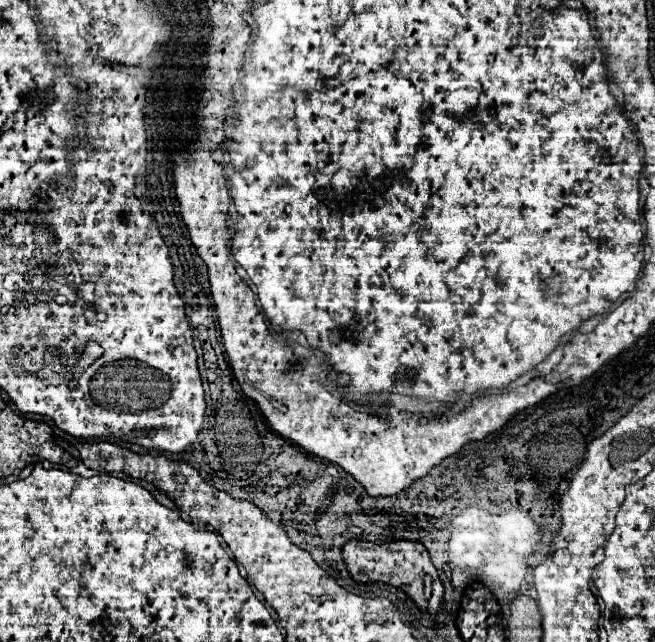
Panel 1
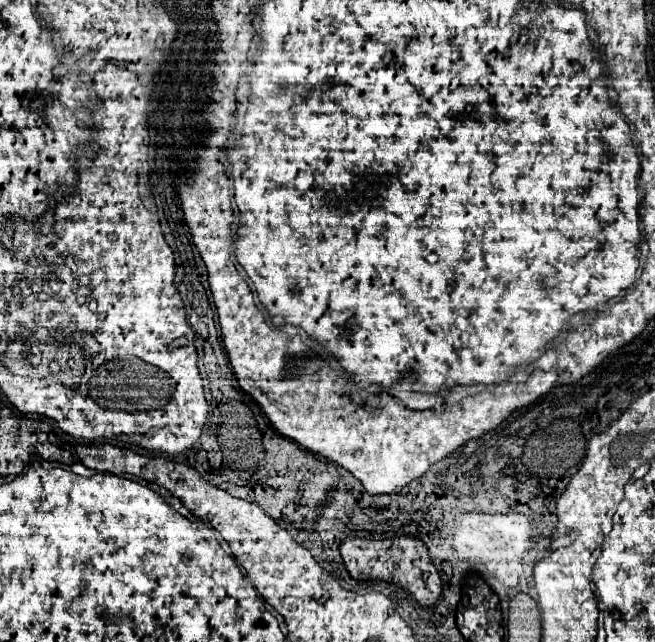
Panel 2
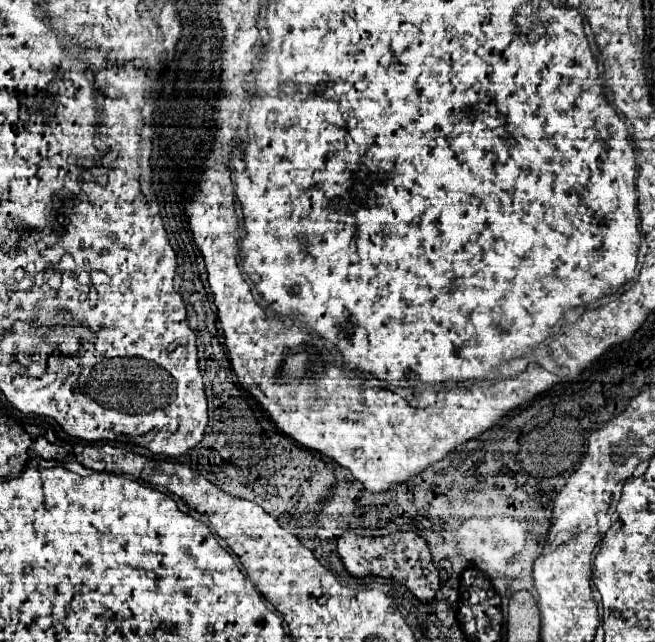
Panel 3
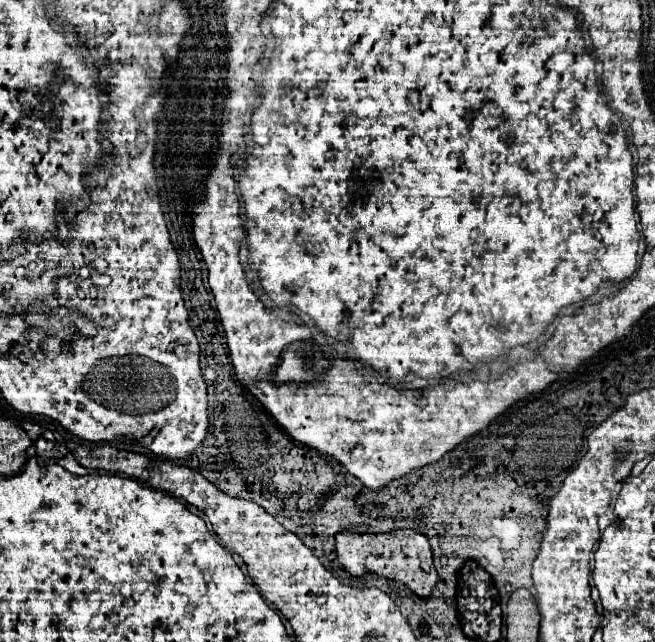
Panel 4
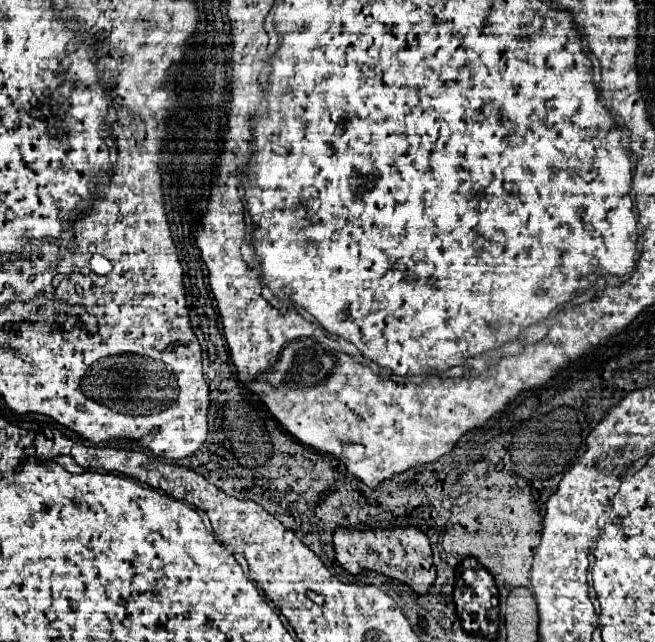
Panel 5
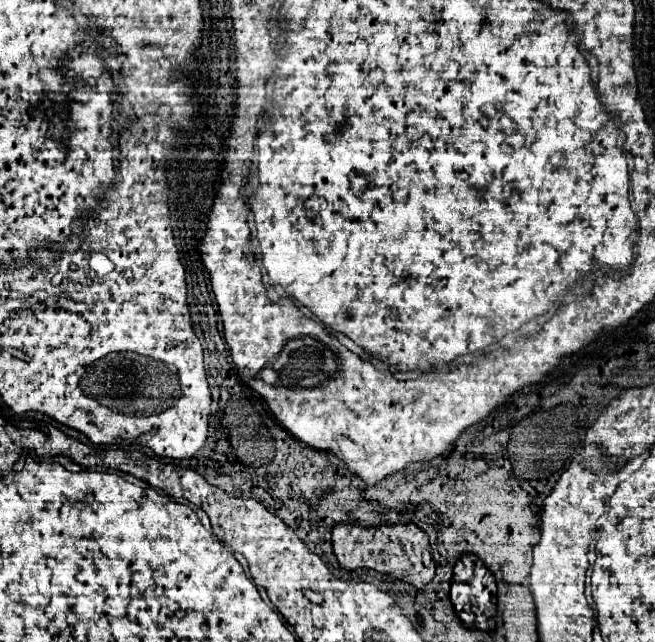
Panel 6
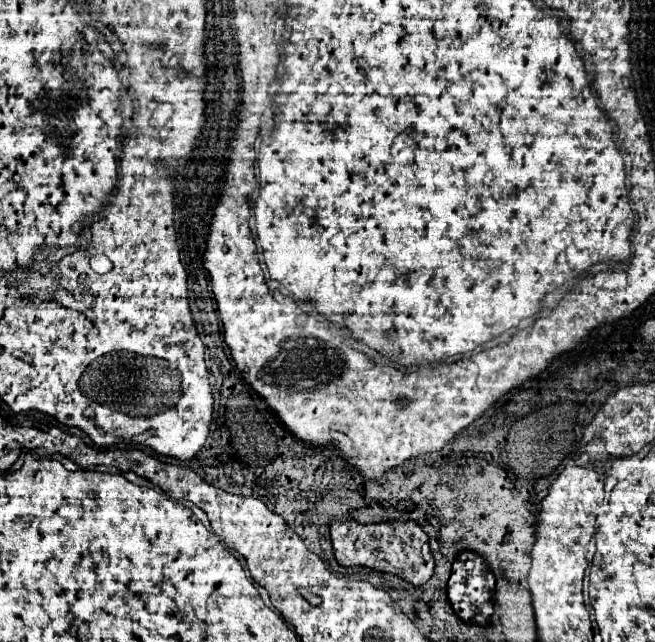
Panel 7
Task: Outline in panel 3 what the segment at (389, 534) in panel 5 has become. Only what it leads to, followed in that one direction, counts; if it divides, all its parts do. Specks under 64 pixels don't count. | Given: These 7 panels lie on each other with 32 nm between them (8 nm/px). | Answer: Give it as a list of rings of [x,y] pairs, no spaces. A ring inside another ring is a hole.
[[[412,530],[394,532],[390,536],[378,536],[378,538],[356,536],[352,532],[346,532],[338,538],[336,544],[338,544],[340,560],[352,576],[362,578],[362,576],[374,574],[374,576],[390,578],[390,580],[404,584],[414,596],[418,596],[418,600],[422,600],[422,602],[434,600],[440,578],[438,578],[438,572],[434,568],[426,540],[422,536],[418,536],[416,532],[412,532]]]

